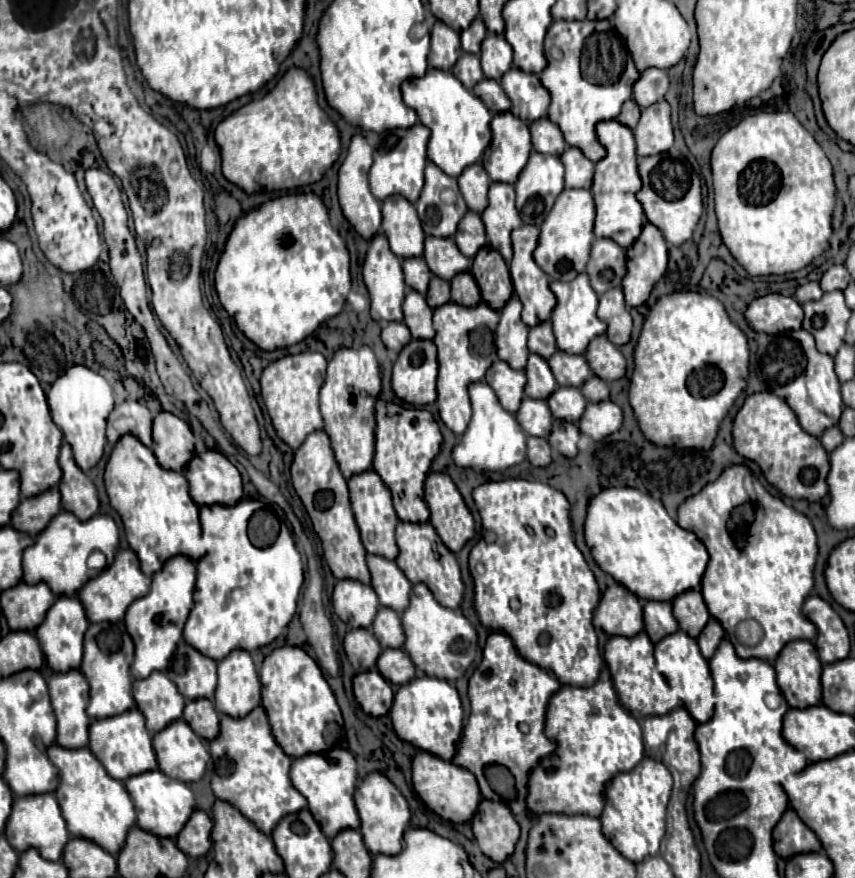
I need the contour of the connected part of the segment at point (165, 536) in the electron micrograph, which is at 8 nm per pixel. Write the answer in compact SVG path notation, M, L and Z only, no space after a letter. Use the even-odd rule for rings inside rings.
M125 434L117 440L105 466L103 480L109 504L121 516L127 542L137 552L145 576L153 576L159 564L169 560L169 556L183 554L191 560L199 560L205 554L201 546L199 508L189 496L185 474L161 468L155 454L135 436Z

